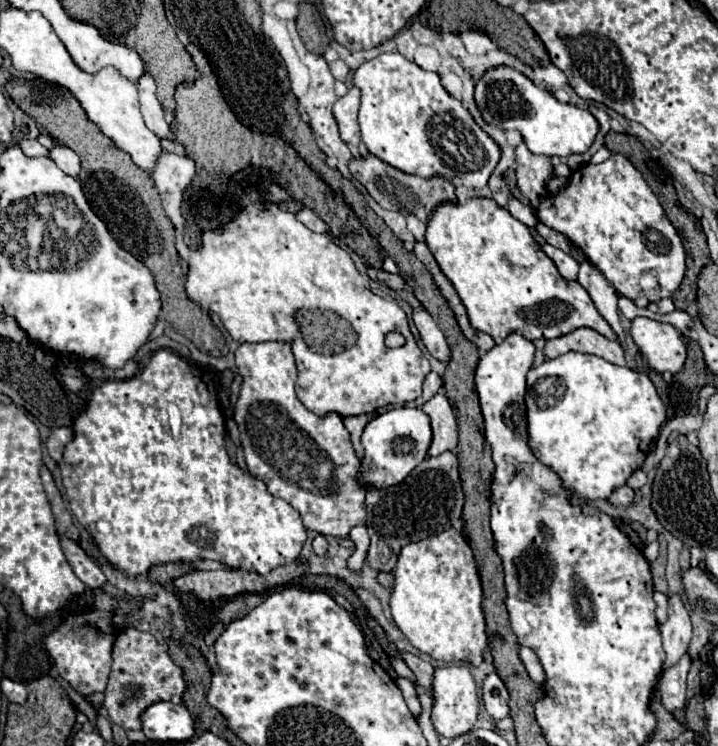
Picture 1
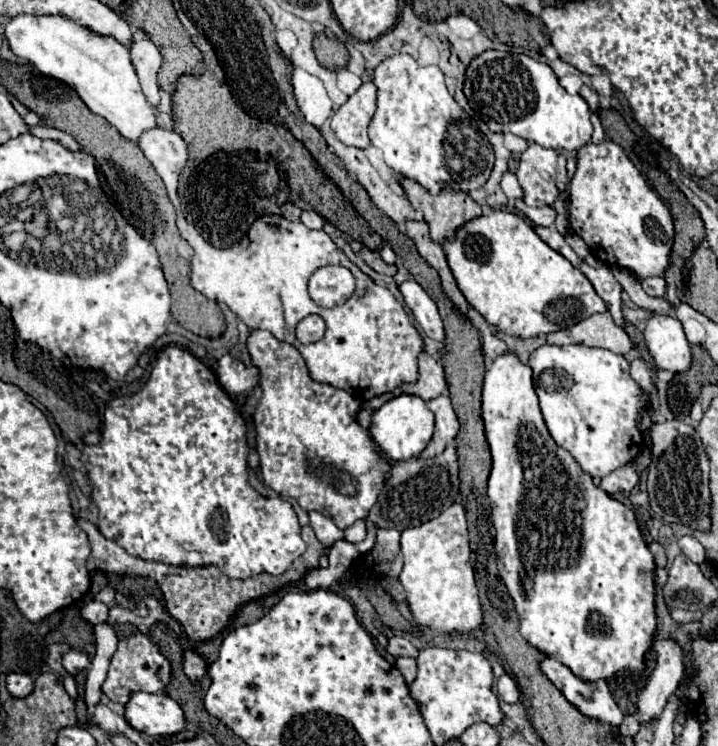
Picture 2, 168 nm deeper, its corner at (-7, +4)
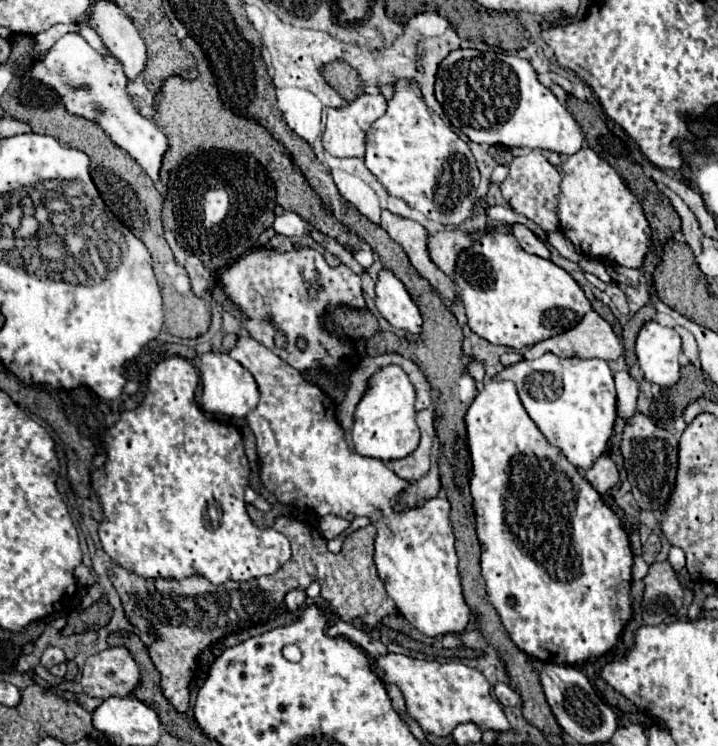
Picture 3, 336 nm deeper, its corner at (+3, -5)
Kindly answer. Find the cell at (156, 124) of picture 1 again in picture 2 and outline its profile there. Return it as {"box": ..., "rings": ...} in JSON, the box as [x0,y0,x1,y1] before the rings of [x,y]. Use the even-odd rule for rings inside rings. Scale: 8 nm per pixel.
{"box":[130,31,162,107],"rings":[[[136,31],[134,43],[130,45],[130,57],[132,57],[132,65],[136,69],[136,75],[140,79],[142,93],[146,95],[150,105],[156,107],[160,101],[156,75],[162,65],[162,55],[160,55],[158,47],[152,43],[152,39],[146,33]]]}

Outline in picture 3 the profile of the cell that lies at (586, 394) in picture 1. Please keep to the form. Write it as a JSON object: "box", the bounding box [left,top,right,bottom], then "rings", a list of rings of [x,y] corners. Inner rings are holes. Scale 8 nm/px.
{"box":[496,354,616,468],"rings":[[[544,354],[536,360],[520,360],[518,364],[504,368],[496,378],[512,380],[516,384],[528,416],[546,440],[560,448],[576,468],[592,468],[592,460],[610,450],[608,442],[616,420],[616,390],[606,360],[560,358]]]}

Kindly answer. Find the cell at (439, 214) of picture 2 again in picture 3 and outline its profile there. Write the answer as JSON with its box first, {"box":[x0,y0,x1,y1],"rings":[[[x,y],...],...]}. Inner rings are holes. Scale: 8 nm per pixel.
{"box":[428,228,472,276],"rings":[[[454,228],[454,232],[434,232],[428,234],[428,254],[430,260],[448,276],[454,274],[456,256],[460,250],[468,248],[472,244],[472,238],[466,230]]]}

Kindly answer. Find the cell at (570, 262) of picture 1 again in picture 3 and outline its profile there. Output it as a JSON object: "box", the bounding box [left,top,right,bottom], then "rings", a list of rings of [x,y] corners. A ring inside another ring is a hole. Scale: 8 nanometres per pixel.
{"box":[512,224,550,258],"rings":[[[514,224],[514,226],[512,226],[512,234],[516,236],[516,240],[520,242],[520,246],[522,246],[526,252],[536,254],[536,256],[540,256],[540,258],[550,258],[548,248],[546,248],[526,226]]]}

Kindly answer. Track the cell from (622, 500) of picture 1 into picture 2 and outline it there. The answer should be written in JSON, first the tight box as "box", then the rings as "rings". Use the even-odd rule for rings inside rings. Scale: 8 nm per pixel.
{"box":[600,463,638,495],"rings":[[[632,463],[614,469],[600,483],[600,487],[610,495],[618,493],[618,491],[632,491],[636,485],[638,485],[638,473],[636,473]]]}

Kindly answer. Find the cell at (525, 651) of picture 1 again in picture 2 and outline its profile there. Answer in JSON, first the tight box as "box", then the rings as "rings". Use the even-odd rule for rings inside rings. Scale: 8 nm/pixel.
{"box":[542,657,624,727],"rings":[[[550,657],[542,661],[542,671],[582,715],[616,727],[622,723],[624,715],[618,709],[604,679],[584,681],[576,677],[566,665]]]}

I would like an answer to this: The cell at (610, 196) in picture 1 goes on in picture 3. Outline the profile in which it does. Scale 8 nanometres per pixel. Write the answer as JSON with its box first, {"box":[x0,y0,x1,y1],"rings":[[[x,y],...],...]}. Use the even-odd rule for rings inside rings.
{"box":[558,148,652,270],"rings":[[[582,148],[562,164],[558,218],[562,234],[584,256],[610,260],[634,270],[644,264],[652,244],[652,228],[644,216],[642,204],[622,182],[618,172],[590,148]]]}

